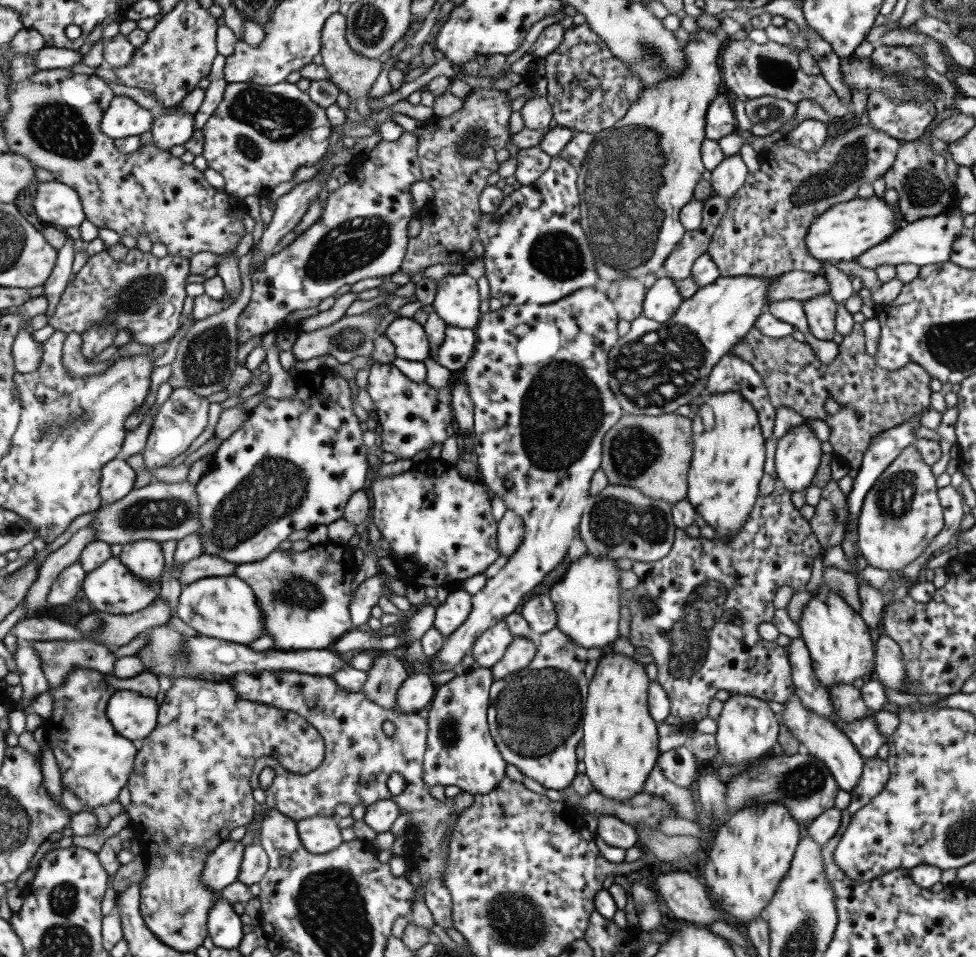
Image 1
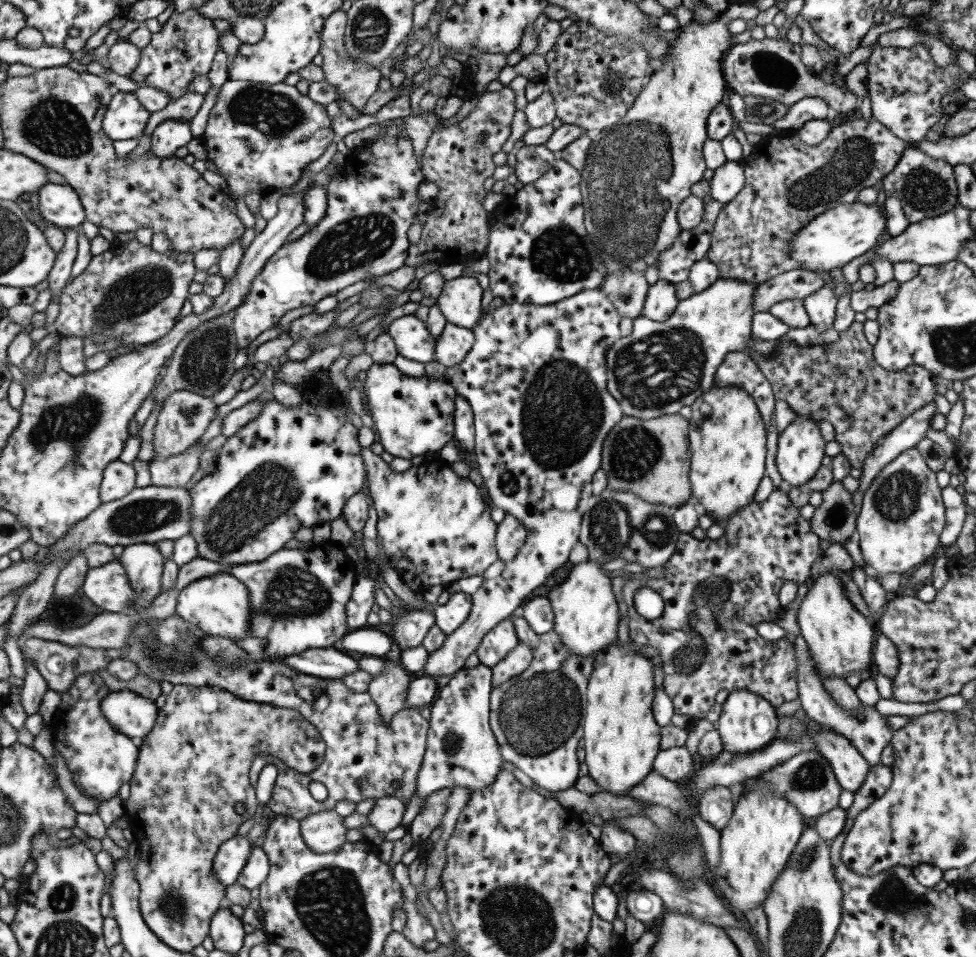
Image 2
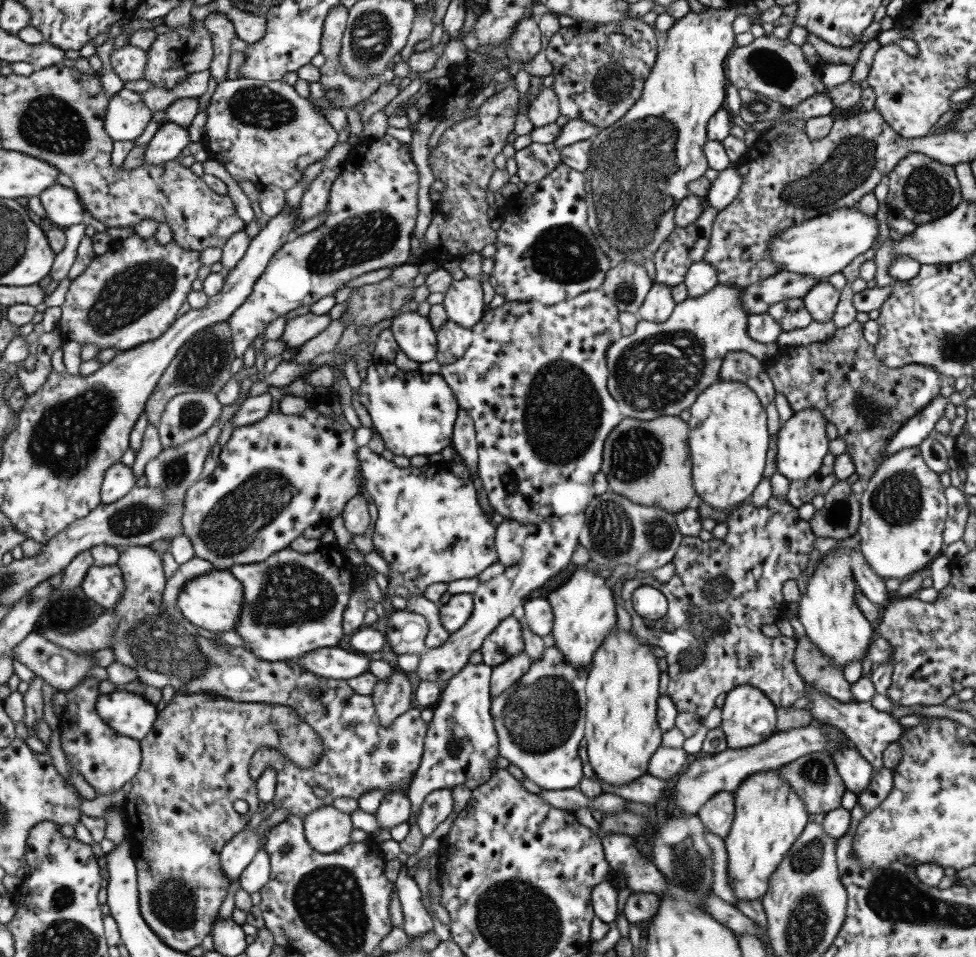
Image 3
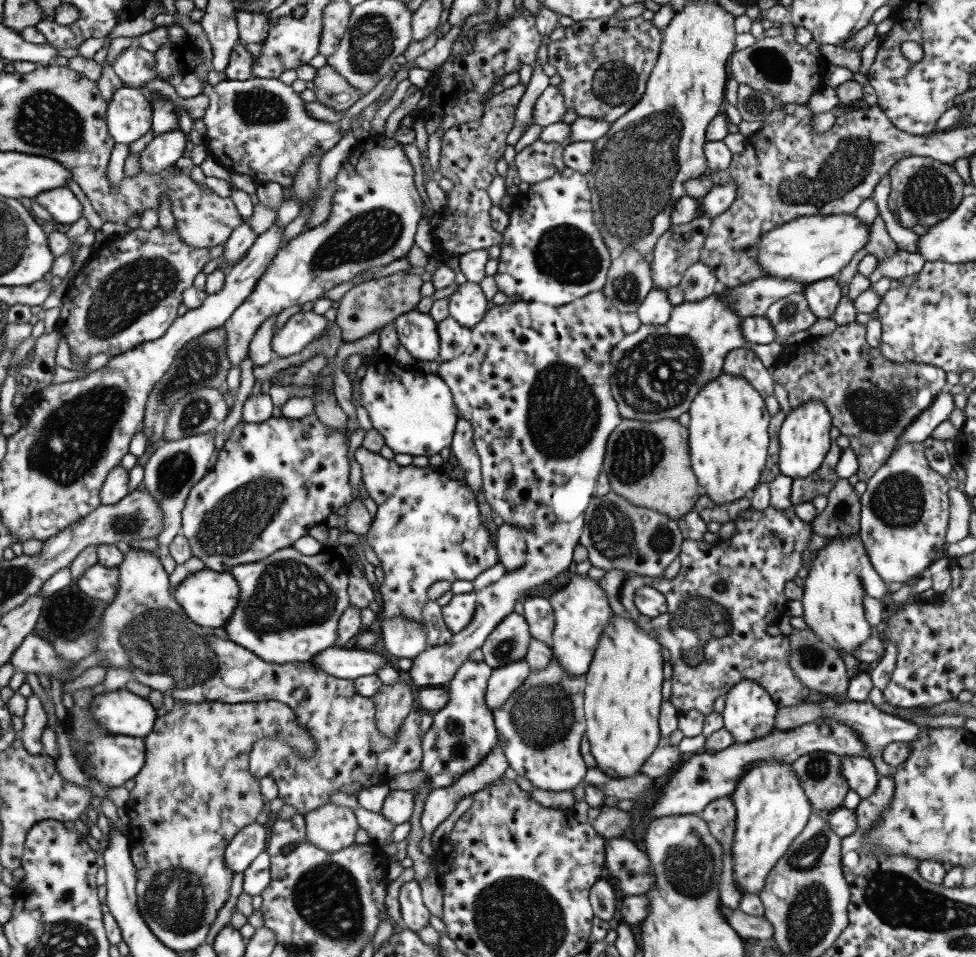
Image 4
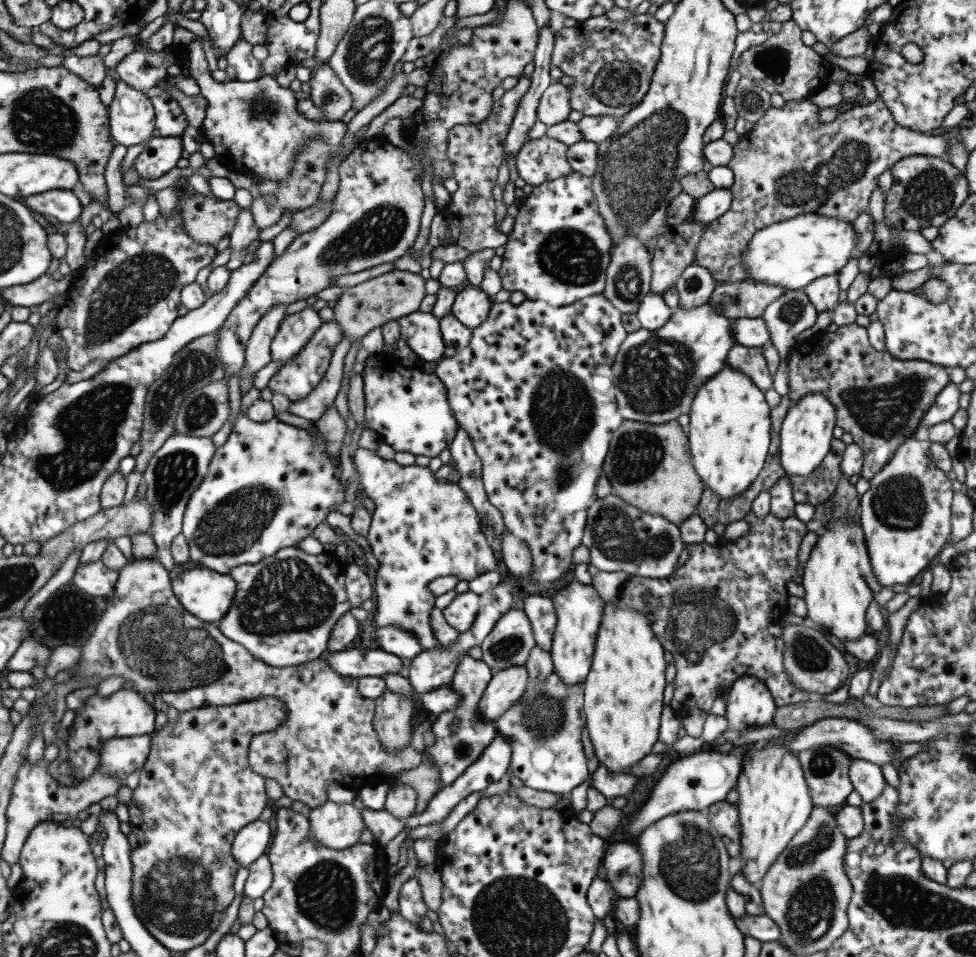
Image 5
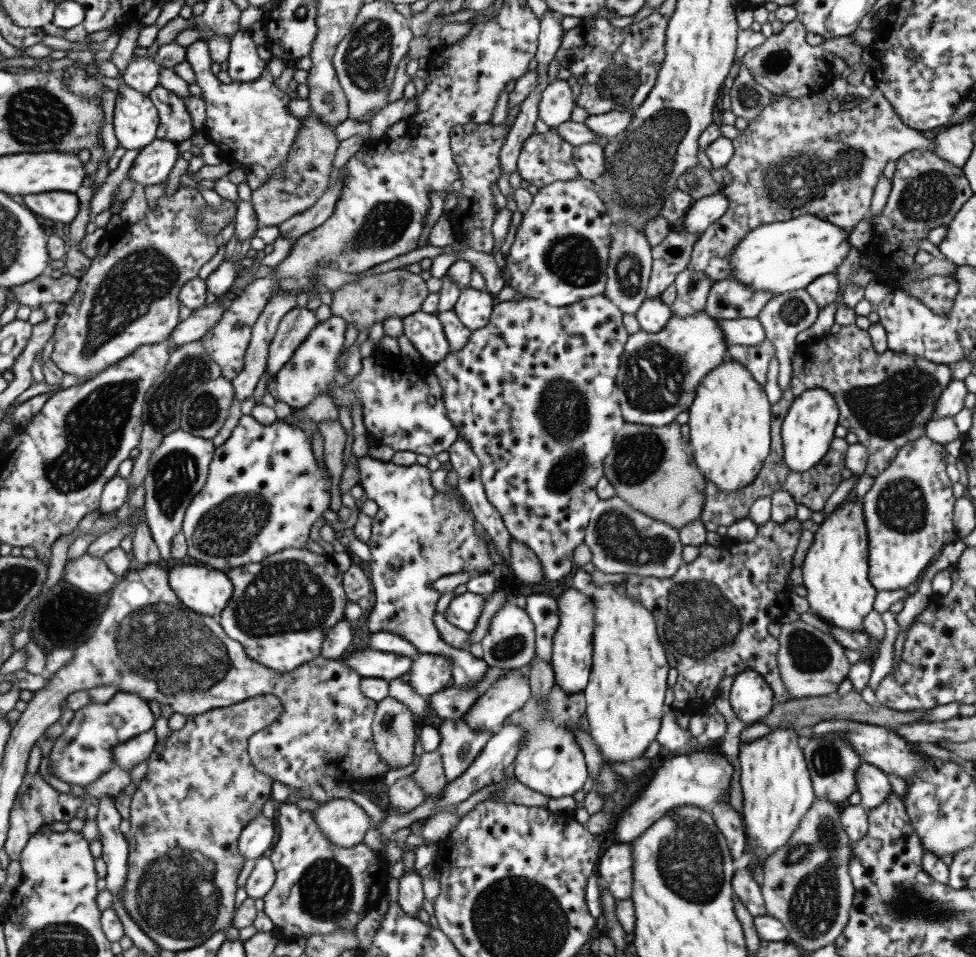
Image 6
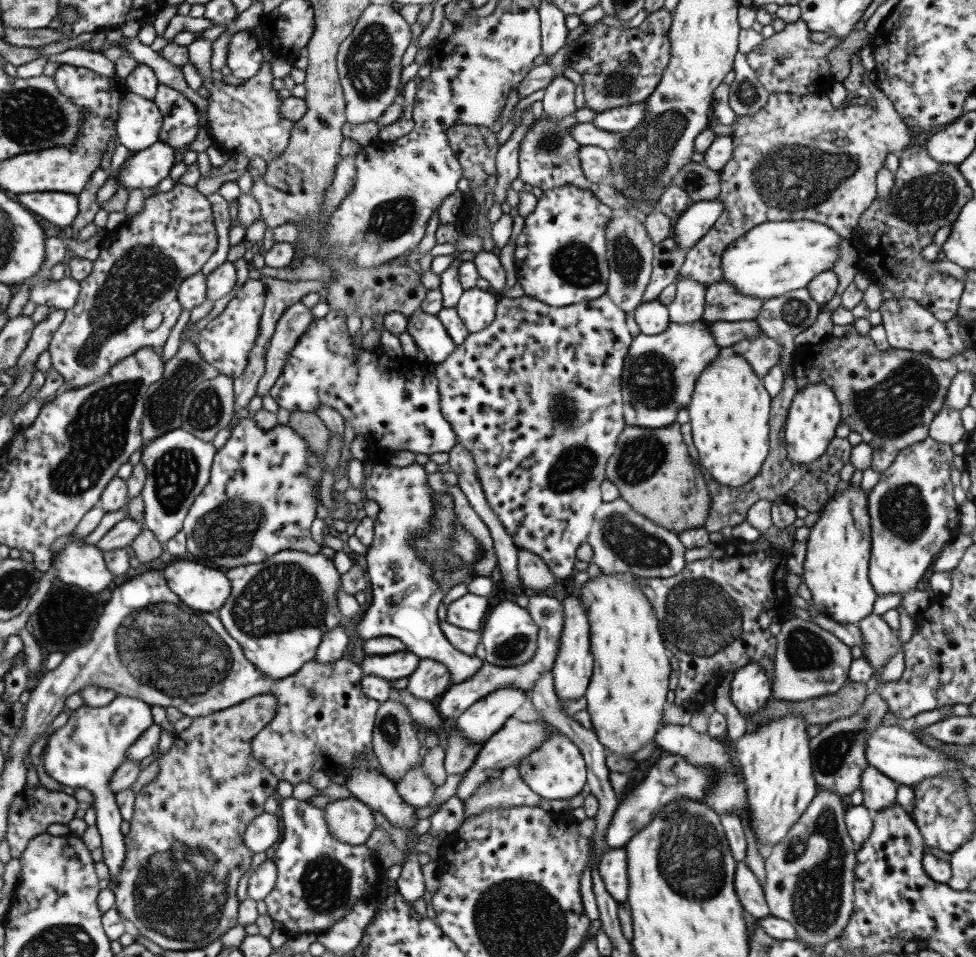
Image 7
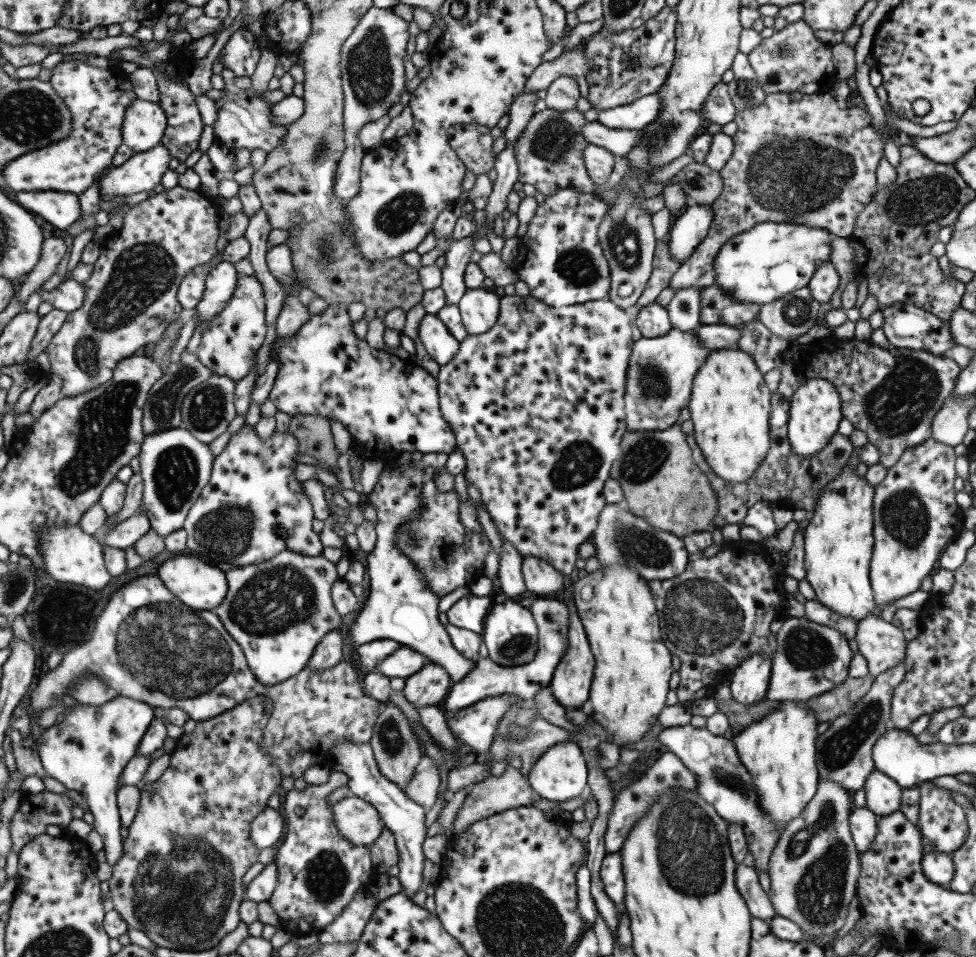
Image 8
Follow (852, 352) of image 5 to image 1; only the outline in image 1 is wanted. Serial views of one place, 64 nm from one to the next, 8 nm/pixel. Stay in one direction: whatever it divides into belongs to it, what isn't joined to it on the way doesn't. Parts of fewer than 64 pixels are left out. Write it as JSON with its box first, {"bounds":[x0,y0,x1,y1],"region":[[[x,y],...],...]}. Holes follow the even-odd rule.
{"bounds":[727,323,931,469],"region":[[[854,323],[849,334],[842,336],[837,348],[833,361],[825,364],[817,359],[806,342],[797,342],[791,335],[769,338],[751,327],[727,353],[751,363],[763,379],[773,409],[783,405],[804,419],[823,420],[829,428],[827,440],[833,447],[833,456],[845,462],[848,469],[859,469],[871,438],[929,408],[928,382],[931,378],[914,363],[897,370],[879,368],[874,357],[869,357],[865,351],[861,323]],[[827,398],[839,402],[841,409],[827,414],[823,408]]]}

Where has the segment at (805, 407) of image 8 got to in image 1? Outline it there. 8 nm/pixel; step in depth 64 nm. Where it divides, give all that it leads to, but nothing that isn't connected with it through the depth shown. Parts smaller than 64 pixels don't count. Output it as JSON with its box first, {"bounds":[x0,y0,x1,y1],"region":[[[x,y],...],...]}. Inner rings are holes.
{"bounds":[774,422,821,492],"region":[[[805,422],[776,439],[774,469],[779,486],[800,492],[810,486],[821,463],[821,441]]]}

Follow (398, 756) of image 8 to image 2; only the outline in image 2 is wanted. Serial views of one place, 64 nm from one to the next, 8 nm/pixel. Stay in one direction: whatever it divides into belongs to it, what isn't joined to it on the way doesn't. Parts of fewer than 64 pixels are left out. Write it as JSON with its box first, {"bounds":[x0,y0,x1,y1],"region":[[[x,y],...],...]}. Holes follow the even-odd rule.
{"bounds":[367,658,409,724],"region":[[[383,658],[381,674],[371,675],[367,684],[367,694],[376,704],[384,724],[390,722],[395,712],[405,709],[405,694],[409,684],[405,671],[401,665]]]}

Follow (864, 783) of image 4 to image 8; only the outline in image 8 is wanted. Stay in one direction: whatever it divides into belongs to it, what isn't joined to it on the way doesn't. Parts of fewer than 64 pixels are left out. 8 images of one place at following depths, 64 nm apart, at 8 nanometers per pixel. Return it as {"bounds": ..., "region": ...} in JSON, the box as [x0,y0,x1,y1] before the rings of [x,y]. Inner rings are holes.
{"bounds":[863,769,902,816],"region":[[[877,769],[871,770],[871,774],[865,778],[863,790],[865,793],[864,806],[874,815],[887,816],[899,810],[902,787]]]}

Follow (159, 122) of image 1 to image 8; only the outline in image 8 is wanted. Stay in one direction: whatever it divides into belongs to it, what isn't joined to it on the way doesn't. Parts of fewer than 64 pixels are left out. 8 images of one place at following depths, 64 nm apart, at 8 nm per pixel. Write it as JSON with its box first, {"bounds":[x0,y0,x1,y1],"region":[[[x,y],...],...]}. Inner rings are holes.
{"bounds":[99,144,170,200],"region":[[[157,144],[149,150],[141,153],[133,153],[130,157],[116,167],[109,167],[109,171],[99,179],[99,198],[101,200],[113,200],[119,196],[137,196],[139,192],[151,190],[161,178],[161,175],[167,170],[167,164],[170,154],[163,144]]]}

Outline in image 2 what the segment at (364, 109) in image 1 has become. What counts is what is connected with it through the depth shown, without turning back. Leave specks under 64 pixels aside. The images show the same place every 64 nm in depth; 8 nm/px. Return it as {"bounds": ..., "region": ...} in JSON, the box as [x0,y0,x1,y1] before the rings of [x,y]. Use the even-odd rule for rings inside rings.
{"bounds":[320,10,380,111],"region":[[[335,10],[327,16],[327,19],[322,24],[320,33],[320,50],[322,56],[321,70],[323,70],[323,80],[327,84],[331,84],[337,90],[336,102],[347,102],[354,109],[361,111],[371,94],[376,93],[377,83],[380,80],[379,70],[371,68],[363,62],[351,60],[345,53],[343,47],[344,26],[346,25],[346,13],[343,10]]]}

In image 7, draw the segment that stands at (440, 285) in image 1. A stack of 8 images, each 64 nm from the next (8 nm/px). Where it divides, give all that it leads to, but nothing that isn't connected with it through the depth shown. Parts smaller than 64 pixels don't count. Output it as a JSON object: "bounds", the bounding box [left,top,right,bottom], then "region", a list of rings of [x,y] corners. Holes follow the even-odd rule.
{"bounds":[454,287,499,333],"region":[[[477,287],[463,290],[454,309],[468,333],[483,330],[494,318],[499,295]]]}

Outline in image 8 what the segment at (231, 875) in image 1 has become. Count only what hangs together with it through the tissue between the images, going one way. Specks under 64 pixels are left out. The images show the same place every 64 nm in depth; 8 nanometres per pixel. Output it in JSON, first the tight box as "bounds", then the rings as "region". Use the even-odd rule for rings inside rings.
{"bounds":[249,807,284,850],"region":[[[265,807],[251,821],[249,826],[249,839],[255,847],[261,850],[267,846],[276,846],[284,834],[284,818],[281,808]]]}

